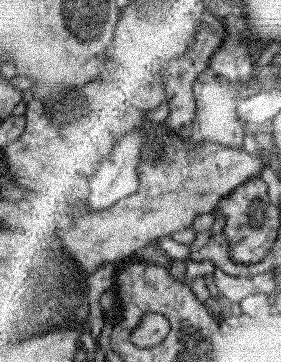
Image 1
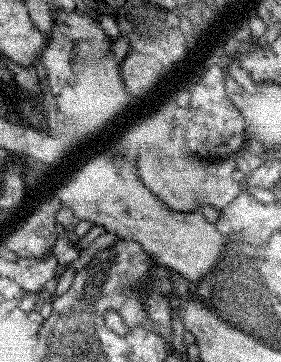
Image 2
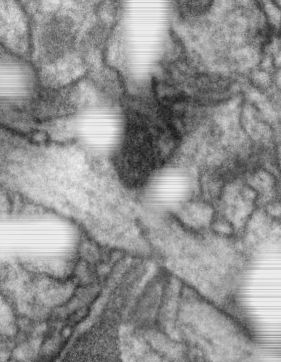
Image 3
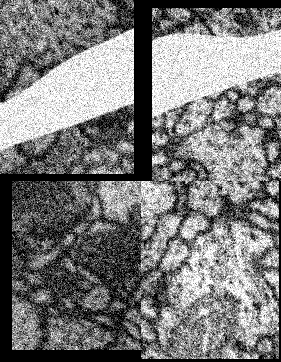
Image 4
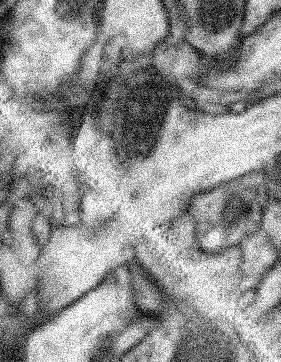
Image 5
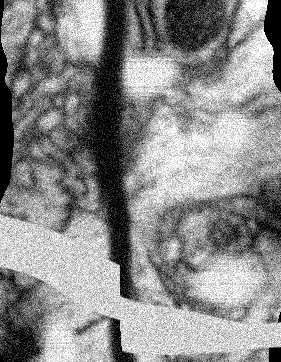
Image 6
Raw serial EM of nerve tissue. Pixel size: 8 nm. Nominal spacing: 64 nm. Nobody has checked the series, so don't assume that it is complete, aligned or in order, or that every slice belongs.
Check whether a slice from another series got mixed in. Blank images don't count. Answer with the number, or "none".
4

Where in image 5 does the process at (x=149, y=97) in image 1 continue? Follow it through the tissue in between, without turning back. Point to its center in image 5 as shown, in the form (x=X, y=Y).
(x=133, y=8)

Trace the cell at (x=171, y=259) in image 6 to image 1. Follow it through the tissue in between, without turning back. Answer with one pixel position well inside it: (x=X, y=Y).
(x=205, y=222)

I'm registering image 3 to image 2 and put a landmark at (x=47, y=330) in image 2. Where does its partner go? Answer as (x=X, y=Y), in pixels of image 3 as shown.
(x=66, y=353)

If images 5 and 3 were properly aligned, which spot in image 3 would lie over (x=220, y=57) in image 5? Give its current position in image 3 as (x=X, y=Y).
(x=55, y=86)

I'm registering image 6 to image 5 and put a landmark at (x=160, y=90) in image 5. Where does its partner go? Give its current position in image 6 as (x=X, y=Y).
(x=139, y=105)

